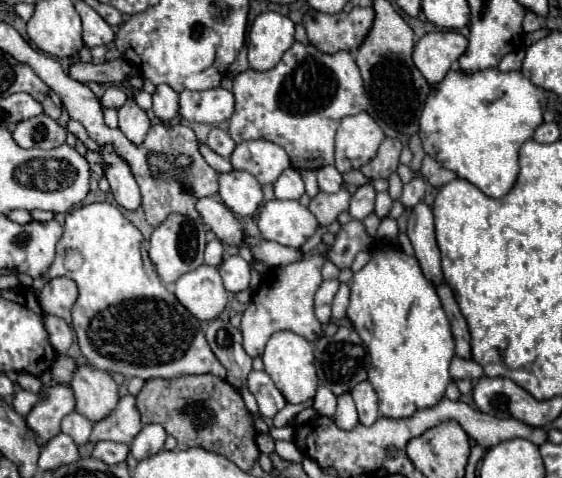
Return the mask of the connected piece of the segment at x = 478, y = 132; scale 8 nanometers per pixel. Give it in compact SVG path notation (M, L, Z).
M498 69L476 71L464 75L460 71L450 71L438 85L432 87L422 117L420 117L420 139L424 151L436 159L442 167L454 171L460 179L470 181L488 197L504 197L516 177L518 177L518 149L528 141L538 125L542 125L542 111L546 109L544 89L536 87L532 81L524 79L520 71L502 73Z

